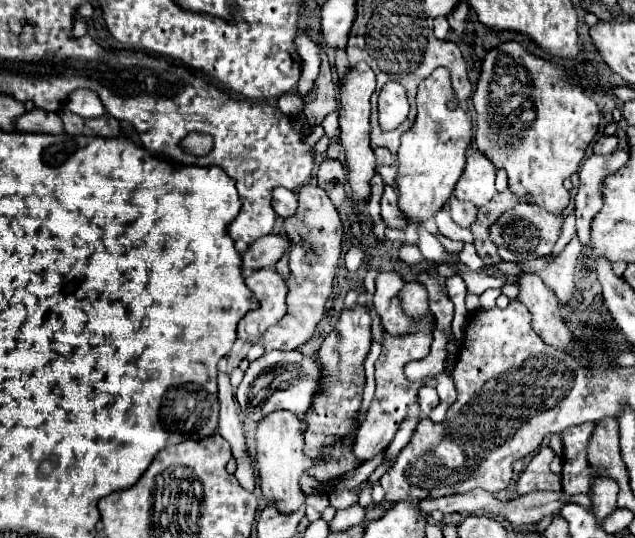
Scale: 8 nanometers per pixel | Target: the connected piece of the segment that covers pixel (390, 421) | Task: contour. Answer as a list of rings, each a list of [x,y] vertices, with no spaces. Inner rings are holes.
[[[429,328],[413,330],[413,332],[407,332],[403,336],[391,336],[391,334],[383,332],[383,342],[381,342],[383,350],[375,362],[375,384],[377,384],[375,396],[365,412],[363,424],[357,430],[357,438],[355,438],[355,446],[353,446],[355,454],[359,458],[371,460],[377,452],[385,450],[389,446],[389,442],[393,440],[399,424],[407,418],[411,404],[417,402],[417,390],[423,386],[423,382],[409,380],[405,376],[403,368],[407,362],[423,360],[429,354],[431,340],[433,340],[433,332]]]

